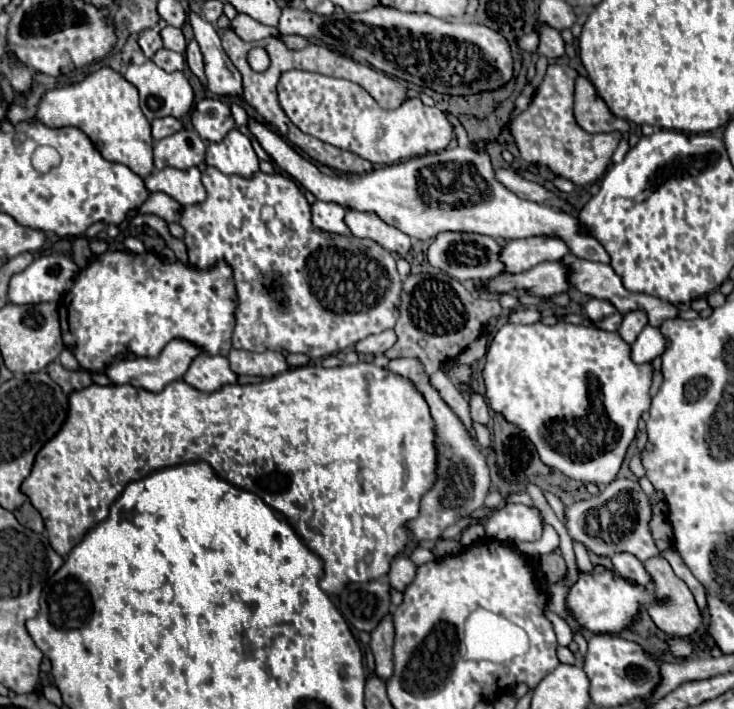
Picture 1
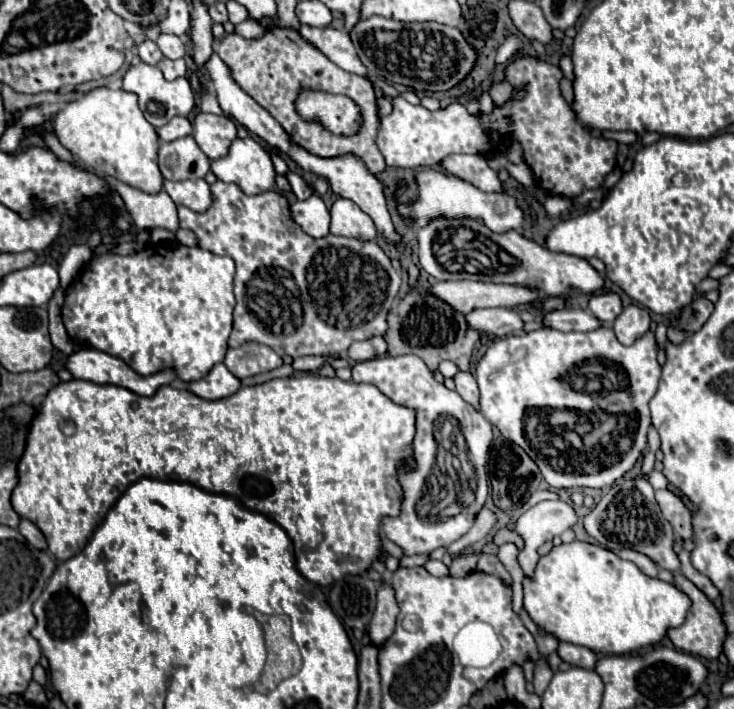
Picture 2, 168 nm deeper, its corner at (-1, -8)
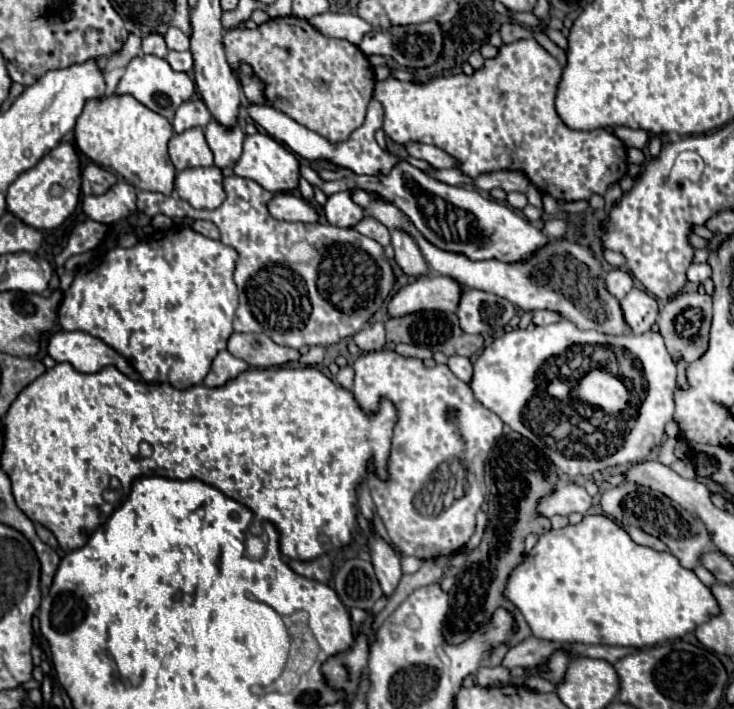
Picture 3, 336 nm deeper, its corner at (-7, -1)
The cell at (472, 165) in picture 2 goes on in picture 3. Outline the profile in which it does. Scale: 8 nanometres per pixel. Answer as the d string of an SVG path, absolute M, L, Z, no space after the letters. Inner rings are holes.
M406 145L406 151L416 157L416 159L422 159L426 163L430 163L432 167L436 169L458 169L460 167L460 161L452 155L448 155L446 151L434 147L434 145Z

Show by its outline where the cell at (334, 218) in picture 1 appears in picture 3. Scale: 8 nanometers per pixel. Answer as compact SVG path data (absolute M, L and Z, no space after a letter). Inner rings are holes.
M276 193L268 205L268 211L274 219L282 219L282 221L316 223L320 219L314 205L308 199L298 197L294 193Z

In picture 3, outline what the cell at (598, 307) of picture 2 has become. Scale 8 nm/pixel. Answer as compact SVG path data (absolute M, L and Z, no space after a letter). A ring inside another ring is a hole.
M620 269L608 271L604 277L604 283L606 283L608 293L614 295L618 301L622 301L622 297L626 297L626 293L632 289L632 277Z

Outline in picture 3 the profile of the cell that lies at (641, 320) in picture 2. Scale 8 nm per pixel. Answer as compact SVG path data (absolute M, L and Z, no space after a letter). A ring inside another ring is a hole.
M632 289L622 301L620 301L624 321L632 329L632 333L644 333L650 329L658 317L658 305L656 299L640 289Z

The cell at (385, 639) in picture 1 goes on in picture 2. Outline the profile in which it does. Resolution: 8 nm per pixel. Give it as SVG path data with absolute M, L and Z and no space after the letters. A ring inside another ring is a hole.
M382 580L378 584L376 612L374 612L370 626L368 626L370 640L376 646L382 646L382 642L388 640L388 636L392 636L394 626L396 626L396 616L398 616L398 604L396 604L396 598L394 598L394 588L388 582Z

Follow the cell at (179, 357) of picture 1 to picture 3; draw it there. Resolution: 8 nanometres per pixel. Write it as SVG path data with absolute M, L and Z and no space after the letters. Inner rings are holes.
M60 331L52 335L48 341L48 355L56 363L70 363L80 373L98 373L114 365L128 377L136 375L136 369L118 351L82 331Z

